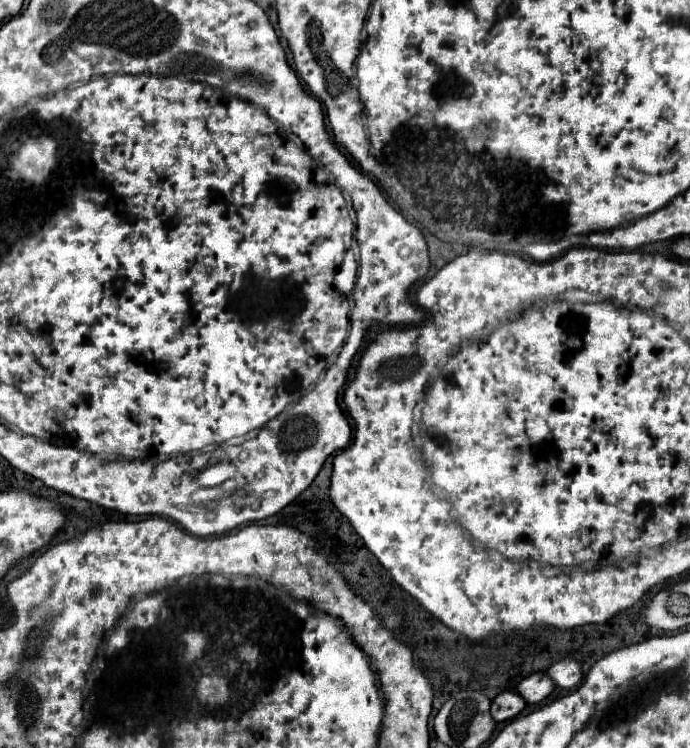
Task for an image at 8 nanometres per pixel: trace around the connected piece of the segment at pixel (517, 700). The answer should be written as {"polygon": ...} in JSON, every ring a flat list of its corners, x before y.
{"polygon":[[503,691,499,693,491,703,491,715,495,721,507,721,517,717,525,709,525,699,521,699,515,691]]}

